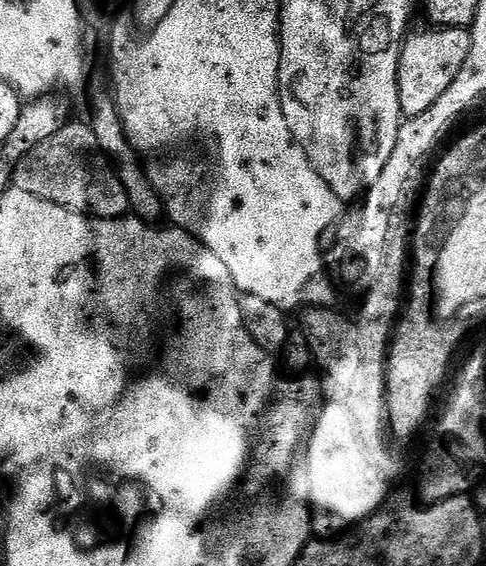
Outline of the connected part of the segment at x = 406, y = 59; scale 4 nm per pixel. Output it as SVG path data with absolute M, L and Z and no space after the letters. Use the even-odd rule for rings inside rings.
M465 29L429 30L431 33L407 32L398 59L398 91L400 97L400 111L403 118L424 115L448 86L456 80L460 67L464 67L464 59L468 59L470 46L470 31Z

